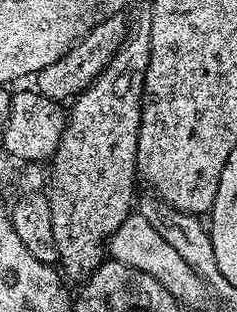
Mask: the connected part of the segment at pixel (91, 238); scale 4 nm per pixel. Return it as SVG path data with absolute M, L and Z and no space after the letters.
M142 19L128 30L120 50L110 63L92 81L89 89L71 102L66 113L64 134L56 152L50 158L52 186L46 189L50 203L50 219L54 219L54 243L60 256L58 265L65 274L87 279L106 259L106 242L122 227L128 214L133 212L136 193L136 156L138 155L138 131L140 130L140 104L144 102L144 76L150 63L150 27Z

